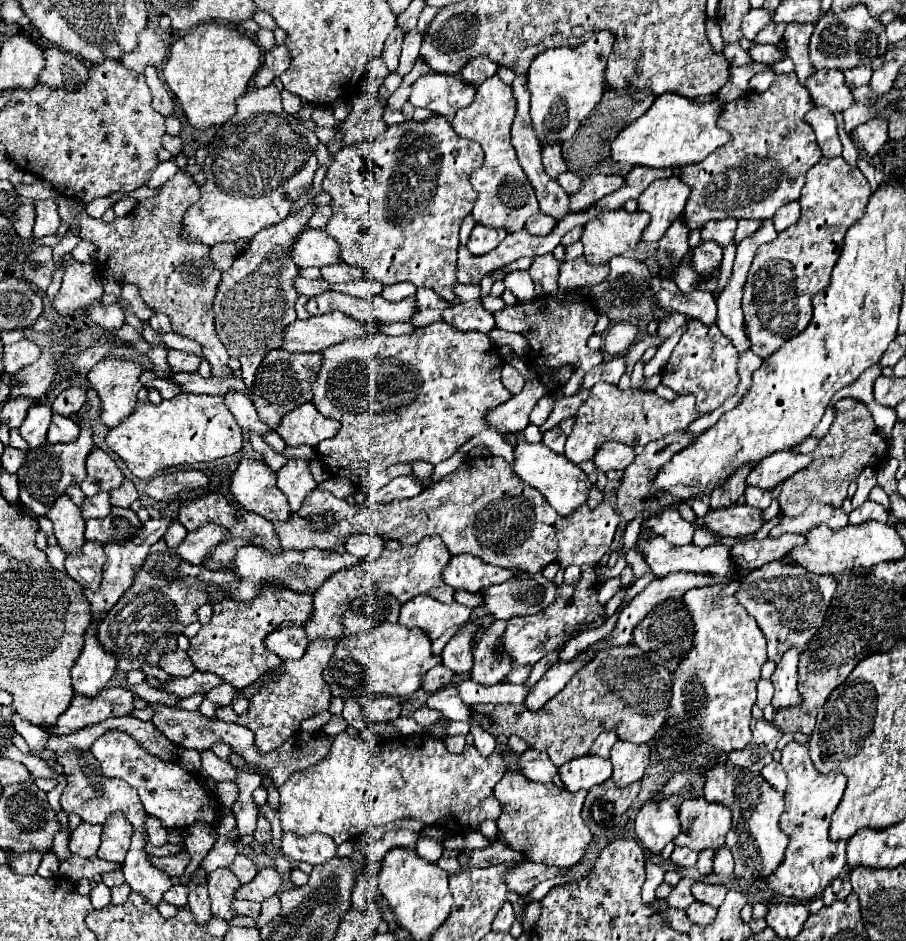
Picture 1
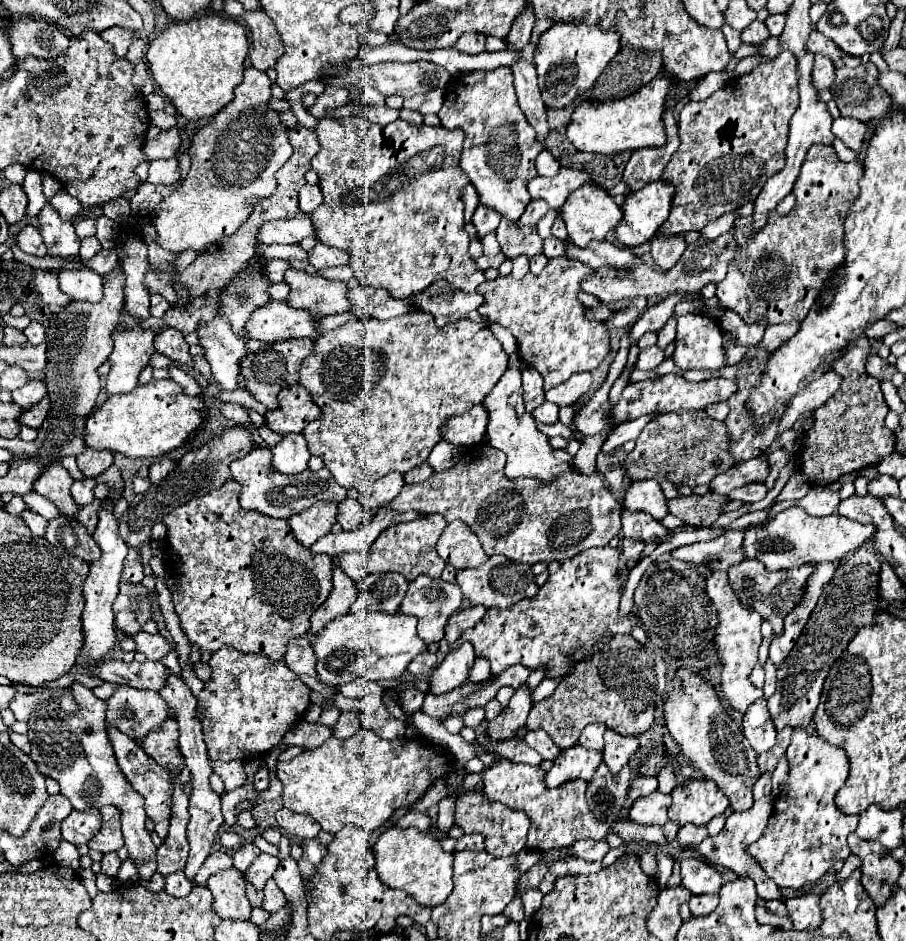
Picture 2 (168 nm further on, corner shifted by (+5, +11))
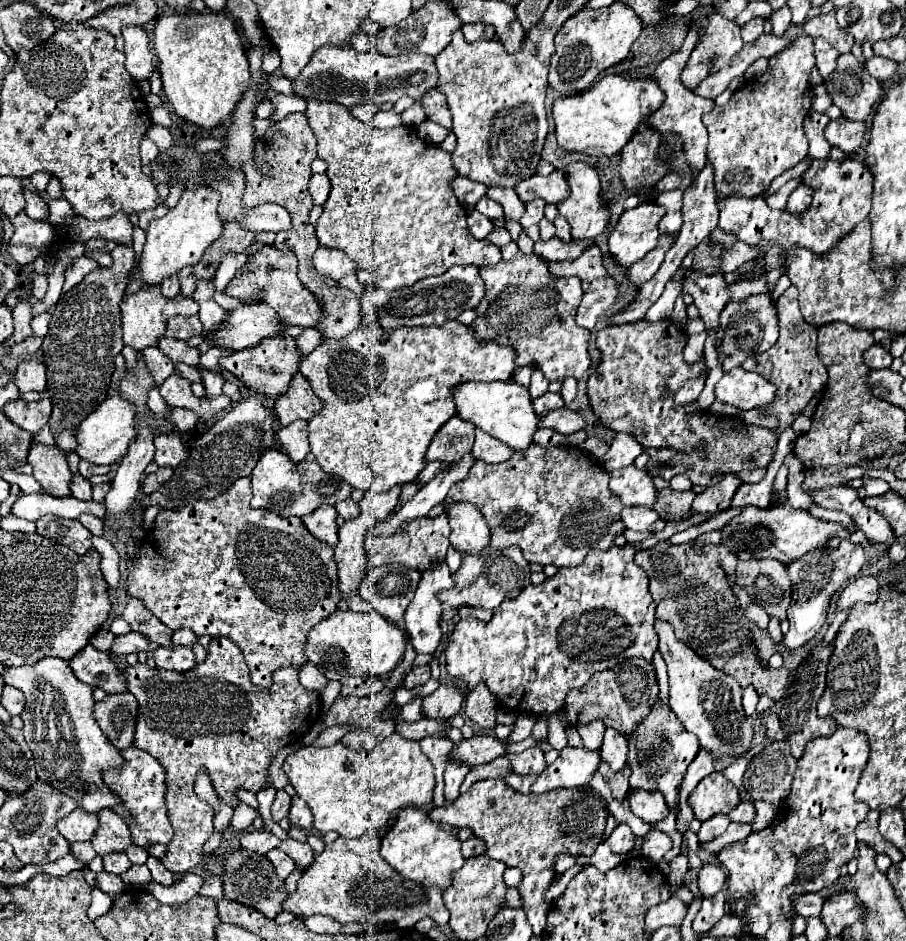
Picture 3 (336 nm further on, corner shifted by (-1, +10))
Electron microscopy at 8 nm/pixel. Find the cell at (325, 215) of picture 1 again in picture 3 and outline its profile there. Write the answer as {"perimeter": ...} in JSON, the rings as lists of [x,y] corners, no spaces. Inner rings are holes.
{"perimeter":[[[314,174],[310,178],[310,184],[308,184],[308,190],[310,190],[310,196],[314,200],[314,206],[324,206],[328,194],[330,194],[330,182],[328,182],[328,176],[326,174]]]}

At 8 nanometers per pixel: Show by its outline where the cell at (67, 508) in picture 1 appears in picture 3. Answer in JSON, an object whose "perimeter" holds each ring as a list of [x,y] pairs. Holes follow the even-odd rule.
{"perimeter":[[[32,442],[28,462],[32,464],[34,478],[42,484],[44,492],[48,492],[50,496],[70,496],[72,472],[62,450]]]}

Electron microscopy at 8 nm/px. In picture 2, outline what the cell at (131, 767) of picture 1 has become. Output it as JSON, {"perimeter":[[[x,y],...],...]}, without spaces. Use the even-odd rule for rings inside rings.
{"perimeter":[[[110,729],[108,731],[110,743],[114,747],[118,765],[122,769],[122,773],[126,775],[126,779],[130,781],[130,785],[144,797],[146,801],[146,815],[154,821],[156,825],[156,833],[160,835],[160,839],[164,841],[168,837],[168,825],[170,825],[170,801],[172,801],[172,781],[168,777],[168,771],[162,769],[160,765],[154,763],[154,759],[150,755],[144,753],[142,747],[136,745],[136,741],[132,741],[128,735],[120,733],[118,729]]]}

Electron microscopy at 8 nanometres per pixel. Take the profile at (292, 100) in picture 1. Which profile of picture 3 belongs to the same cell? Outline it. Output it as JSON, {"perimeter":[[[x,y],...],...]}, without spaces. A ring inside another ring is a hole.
{"perimeter":[[[308,98],[306,102],[306,116],[318,140],[318,158],[328,164],[326,176],[332,184],[324,212],[316,224],[316,236],[322,246],[346,252],[350,260],[356,262],[356,268],[370,272],[374,286],[382,290],[410,288],[422,278],[444,274],[452,266],[474,264],[486,268],[502,260],[500,250],[492,242],[476,240],[468,234],[468,212],[460,206],[452,190],[452,180],[458,178],[458,172],[452,166],[450,152],[442,150],[438,144],[426,144],[408,126],[380,130],[352,118],[346,106],[338,102],[324,102],[318,98]]]}

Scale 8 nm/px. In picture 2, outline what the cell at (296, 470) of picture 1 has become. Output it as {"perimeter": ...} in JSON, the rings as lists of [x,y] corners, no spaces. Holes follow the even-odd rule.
{"perimeter":[[[284,435],[282,441],[272,447],[272,453],[272,465],[280,473],[302,473],[304,469],[308,469],[310,451],[304,435]]]}

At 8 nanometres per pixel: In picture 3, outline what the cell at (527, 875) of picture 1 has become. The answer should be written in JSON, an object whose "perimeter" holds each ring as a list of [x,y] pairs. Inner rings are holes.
{"perimeter":[[[620,824],[610,836],[608,836],[608,846],[614,854],[626,854],[634,846],[634,834],[628,828],[628,824]]]}

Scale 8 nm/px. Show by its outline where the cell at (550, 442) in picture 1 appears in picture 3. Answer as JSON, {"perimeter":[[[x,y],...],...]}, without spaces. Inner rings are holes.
{"perimeter":[[[546,392],[546,394],[542,394],[540,398],[534,400],[534,410],[540,416],[546,416],[546,414],[550,414],[554,410],[560,410],[560,408],[564,408],[564,402],[562,402],[562,396],[560,394]]]}

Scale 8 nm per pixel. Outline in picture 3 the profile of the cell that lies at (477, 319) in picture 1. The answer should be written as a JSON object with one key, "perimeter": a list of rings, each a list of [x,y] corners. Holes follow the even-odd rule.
{"perimeter":[[[452,266],[440,276],[430,276],[420,280],[412,288],[404,290],[376,290],[368,288],[362,294],[362,312],[364,326],[374,326],[380,322],[388,328],[400,326],[442,326],[446,320],[454,320],[460,312],[476,308],[484,298],[484,282],[476,266]],[[378,310],[378,312],[376,312]]]}

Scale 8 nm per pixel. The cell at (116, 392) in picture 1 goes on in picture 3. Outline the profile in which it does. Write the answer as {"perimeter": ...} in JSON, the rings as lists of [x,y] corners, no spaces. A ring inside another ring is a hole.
{"perimeter":[[[150,286],[144,288],[142,292],[136,292],[128,298],[124,298],[120,302],[120,310],[122,310],[122,342],[124,346],[132,346],[134,350],[144,350],[148,346],[158,346],[160,336],[164,336],[166,332],[166,322],[176,316],[178,312],[188,312],[188,316],[196,316],[198,314],[198,306],[192,298],[172,298],[166,300],[160,292],[158,286]]]}

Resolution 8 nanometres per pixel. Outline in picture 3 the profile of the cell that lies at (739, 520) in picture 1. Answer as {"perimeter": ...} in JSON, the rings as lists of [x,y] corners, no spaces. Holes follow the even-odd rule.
{"perimeter":[[[672,488],[660,490],[654,512],[662,520],[688,520],[696,514],[692,510],[694,498],[696,498],[696,494],[692,490],[690,492],[676,492]]]}

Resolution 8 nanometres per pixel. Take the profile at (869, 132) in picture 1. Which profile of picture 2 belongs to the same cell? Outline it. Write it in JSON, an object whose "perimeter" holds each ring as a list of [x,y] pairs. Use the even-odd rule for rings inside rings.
{"perimeter":[[[838,117],[832,123],[832,133],[852,151],[860,151],[862,141],[864,141],[864,133],[866,133],[866,123],[858,121],[858,119]]]}

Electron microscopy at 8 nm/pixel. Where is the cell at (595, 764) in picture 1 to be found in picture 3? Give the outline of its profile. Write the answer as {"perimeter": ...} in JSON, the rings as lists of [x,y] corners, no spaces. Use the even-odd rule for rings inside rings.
{"perimeter":[[[564,748],[552,766],[548,766],[532,786],[534,794],[558,790],[558,788],[576,788],[592,780],[600,764],[598,750],[586,748]]]}

